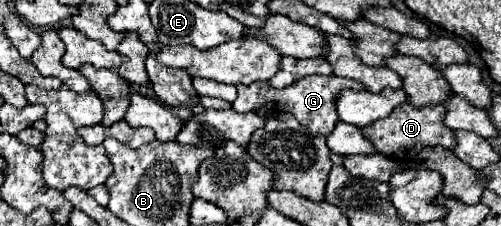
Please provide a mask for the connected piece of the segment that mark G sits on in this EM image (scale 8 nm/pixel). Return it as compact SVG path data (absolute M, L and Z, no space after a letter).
M308 76L306 80L298 80L296 84L292 84L290 88L282 88L276 90L272 88L268 82L260 82L260 84L240 84L238 86L238 98L234 100L232 108L240 114L244 112L252 112L260 106L268 106L274 111L290 112L302 126L306 126L314 136L328 136L332 132L332 128L338 122L338 112L336 112L336 96L346 90L346 88L354 88L354 90L364 90L362 84L358 84L356 80L350 78L338 78L338 76Z

